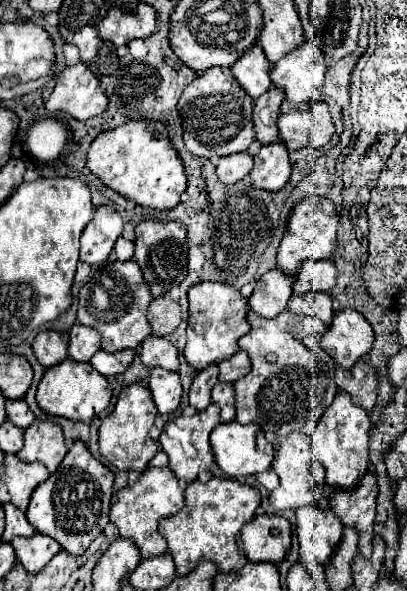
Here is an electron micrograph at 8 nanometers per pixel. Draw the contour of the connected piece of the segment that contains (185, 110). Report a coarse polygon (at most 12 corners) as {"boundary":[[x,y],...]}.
{"boundary":[[230,69],[200,73],[178,113],[186,149],[210,161],[246,151],[252,99]]}

